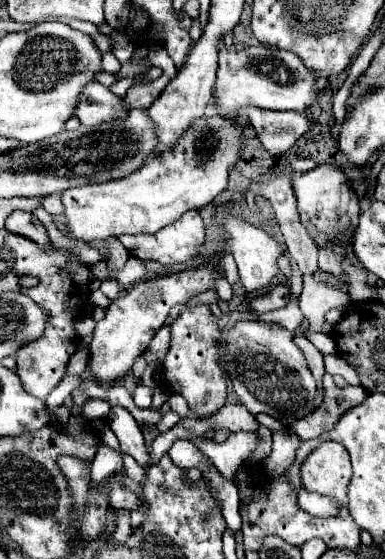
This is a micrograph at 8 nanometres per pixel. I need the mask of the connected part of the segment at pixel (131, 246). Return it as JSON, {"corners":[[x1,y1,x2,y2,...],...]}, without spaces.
{"corners":[[188,211,188,213,184,213,184,217,180,217,176,223,172,223,168,229,160,229,160,233,120,235,118,239,132,253,132,257,138,257,142,261,158,261,162,265,194,267,200,261,200,249,204,245,204,225,202,225,202,217,198,211]]}

